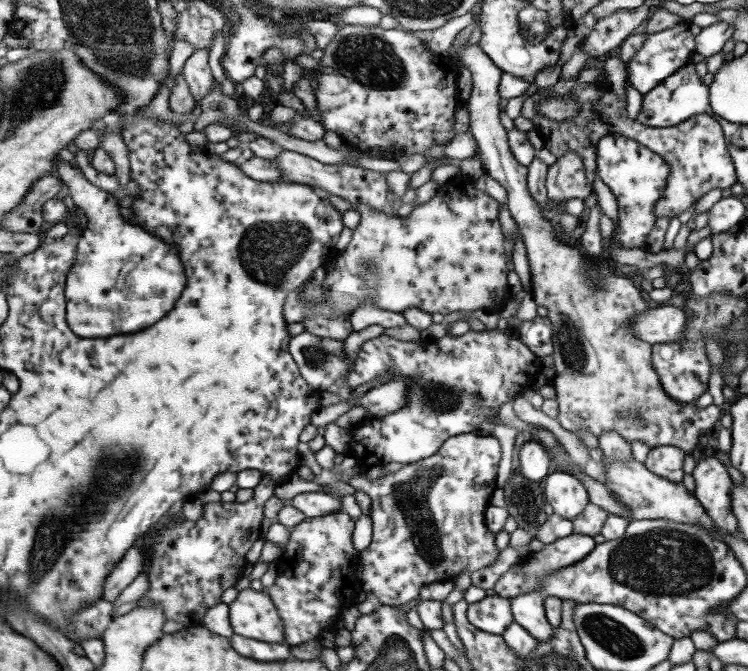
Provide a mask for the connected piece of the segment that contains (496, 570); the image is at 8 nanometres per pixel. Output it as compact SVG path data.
M505 546L503 552L501 552L501 558L497 560L497 564L489 566L489 568L483 568L483 570L477 570L473 574L469 574L471 578L471 586L479 586L483 590L487 588L495 588L497 582L501 580L501 576L521 558L521 556L527 556L529 552L529 546L523 546L523 548L513 548L513 546Z

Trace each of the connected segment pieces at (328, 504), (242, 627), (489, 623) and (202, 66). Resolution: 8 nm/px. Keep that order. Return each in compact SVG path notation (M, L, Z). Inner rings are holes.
M303 492L303 494L297 494L291 500L291 506L295 510L299 510L301 514L305 514L309 520L325 518L329 514L343 512L341 498L331 496L327 492Z
M245 588L237 592L237 598L229 604L229 620L235 634L287 644L287 624L273 600L265 590L257 592Z
M485 596L481 602L475 602L469 606L469 620L495 636L503 636L507 626L513 624L513 612L511 612L511 600L505 600L503 596Z
M209 50L193 52L183 68L185 68L183 74L191 86L193 96L201 102L205 96L213 92L213 86L215 86L215 78L209 66Z

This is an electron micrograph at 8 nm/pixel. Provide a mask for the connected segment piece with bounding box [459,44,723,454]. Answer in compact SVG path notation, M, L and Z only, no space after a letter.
M461 46L459 48L459 58L473 72L475 80L475 90L471 100L467 102L471 110L471 132L475 134L479 142L479 158L487 170L487 174L497 180L505 192L507 192L507 210L511 214L511 220L517 224L517 230L523 238L527 262L529 262L529 274L531 274L531 298L535 300L537 306L547 308L547 324L551 332L551 344L553 344L553 366L555 366L555 376L551 378L551 384L555 386L555 402L557 402L557 422L561 424L563 430L569 430L573 434L577 432L591 432L593 436L603 436L605 432L613 430L617 432L629 446L635 440L645 442L649 448L657 446L677 446L691 454L697 448L699 434L701 430L713 428L713 424L721 418L723 408L719 406L707 406L707 408L697 408L693 404L681 404L671 400L671 396L661 388L659 376L651 364L651 346L633 338L631 332L631 318L635 318L639 312L645 308L653 306L647 302L645 294L633 286L633 282L625 276L603 276L603 282L599 286L591 286L587 278L587 266L593 264L591 258L581 256L579 250L561 244L557 238L553 224L543 218L543 206L535 204L535 198L531 196L527 188L527 168L521 166L507 142L507 132L503 130L503 104L505 100L499 96L499 82L503 70L491 60L491 56L479 46Z

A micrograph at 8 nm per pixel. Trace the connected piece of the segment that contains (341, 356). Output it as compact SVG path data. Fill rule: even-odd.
M303 332L291 340L291 354L295 356L303 378L317 390L329 392L341 376L347 376L355 368L345 352L347 340L323 340L315 334Z

